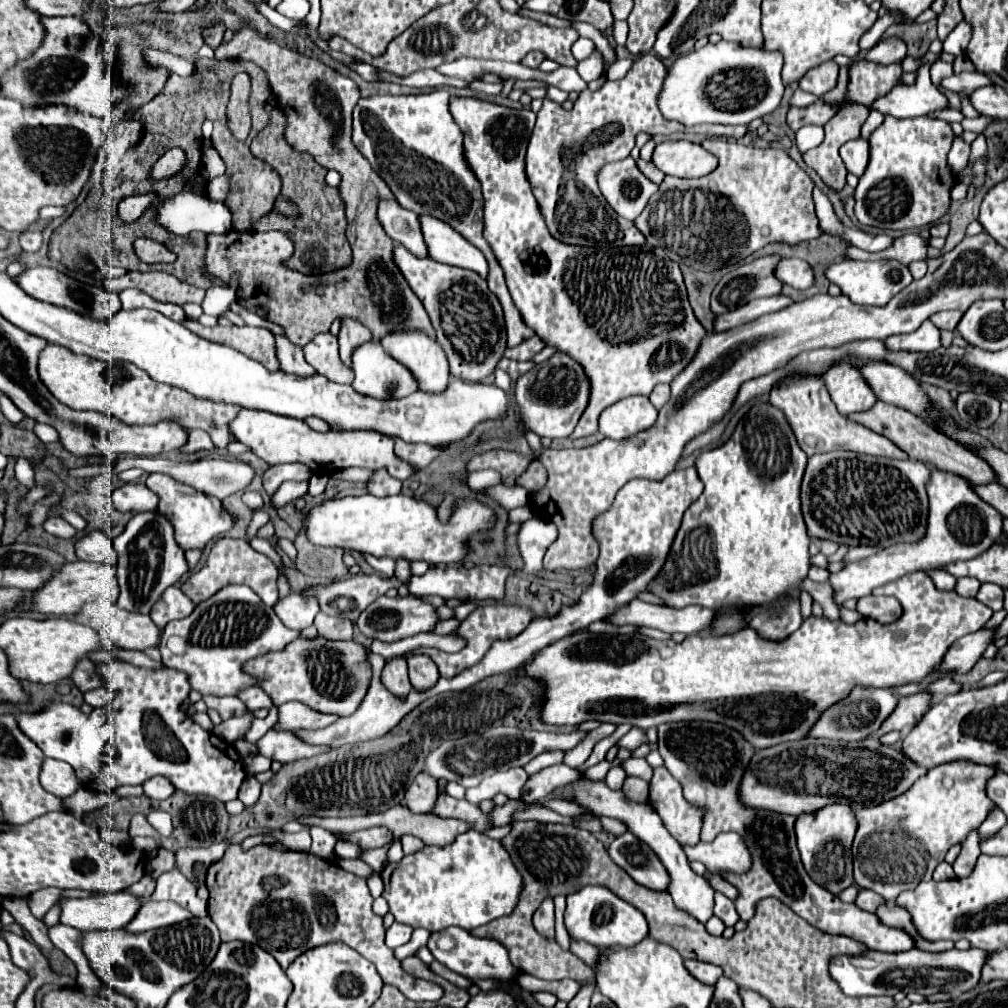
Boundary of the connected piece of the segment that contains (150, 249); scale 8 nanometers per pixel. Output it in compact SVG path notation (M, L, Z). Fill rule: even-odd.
M138 238L134 242L134 250L138 254L138 258L146 264L154 264L154 262L174 262L176 256L170 248L166 248L164 244L158 244L150 238Z

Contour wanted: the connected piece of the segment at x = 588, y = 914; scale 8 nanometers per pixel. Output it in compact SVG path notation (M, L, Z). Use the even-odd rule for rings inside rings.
M584 886L582 890L568 896L568 906L564 912L564 926L572 940L584 940L598 948L622 946L632 948L648 936L648 922L640 910L632 904L620 900L604 886Z

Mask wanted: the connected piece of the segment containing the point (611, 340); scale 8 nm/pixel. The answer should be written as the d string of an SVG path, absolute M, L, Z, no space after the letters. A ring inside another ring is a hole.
M452 96L450 112L464 134L466 160L482 184L484 238L504 268L508 290L522 314L522 320L532 326L532 330L550 346L556 346L558 350L574 356L574 360L582 362L586 374L590 374L590 404L570 438L576 440L592 436L598 432L598 418L604 408L626 396L648 396L658 384L670 384L696 356L702 338L706 336L706 328L694 316L682 282L682 272L678 264L672 262L662 250L648 244L602 250L590 246L570 246L556 240L548 232L538 200L532 194L524 162L528 140L536 122L536 114L532 110L512 110L476 98Z

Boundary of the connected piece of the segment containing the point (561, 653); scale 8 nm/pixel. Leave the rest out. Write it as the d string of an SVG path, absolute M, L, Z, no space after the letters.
M926 572L906 574L896 582L876 588L872 594L898 598L904 608L900 620L892 626L880 626L870 618L846 624L842 620L828 620L826 616L810 614L802 626L784 640L762 638L748 626L746 630L728 636L690 634L678 644L642 634L622 636L578 632L542 648L524 672L546 684L546 704L542 712L542 720L546 724L572 726L586 720L598 720L632 724L648 730L664 722L704 720L736 730L756 750L770 748L788 740L806 738L820 716L830 706L846 698L846 694L850 694L856 686L896 688L910 682L922 682L942 664L948 648L958 638L980 630L992 618L992 610L986 604L976 598L962 598L954 590L938 590Z

